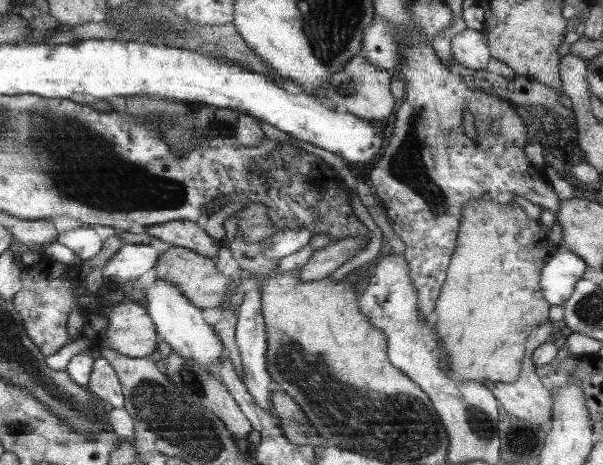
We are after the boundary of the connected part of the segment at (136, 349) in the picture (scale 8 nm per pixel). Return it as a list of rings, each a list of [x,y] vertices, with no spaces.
[[[124,301],[108,312],[106,347],[129,357],[144,358],[157,351],[156,327],[146,307]]]

